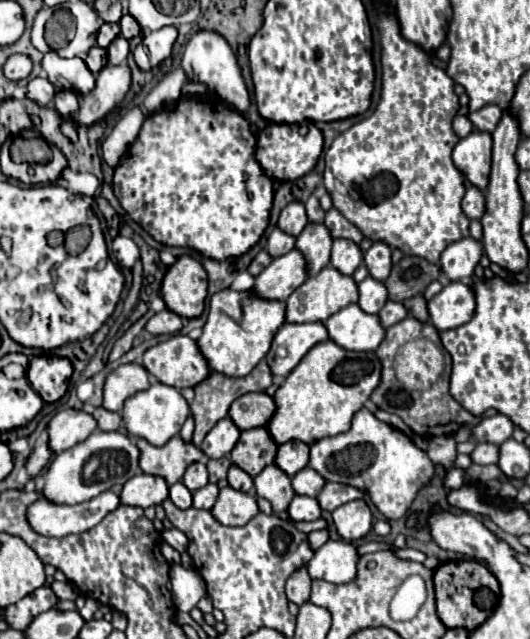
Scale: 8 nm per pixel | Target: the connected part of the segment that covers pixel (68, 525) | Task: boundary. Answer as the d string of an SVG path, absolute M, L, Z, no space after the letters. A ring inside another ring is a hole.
M110 490L98 494L90 502L80 502L78 506L38 500L28 510L28 522L42 536L80 534L94 528L106 514L114 512L118 506L120 496Z

